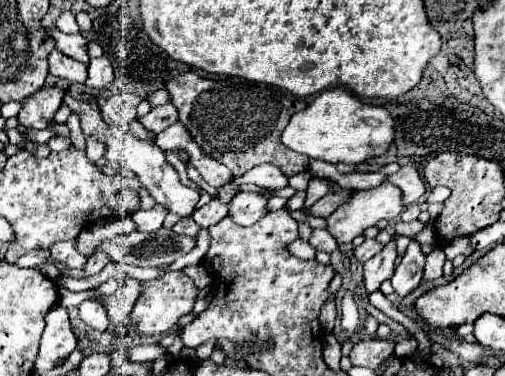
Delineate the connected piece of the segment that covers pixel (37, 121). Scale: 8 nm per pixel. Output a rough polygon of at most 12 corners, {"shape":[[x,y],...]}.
{"shape":[[42,87],[26,97],[20,125],[46,129],[62,105],[64,89]]}

